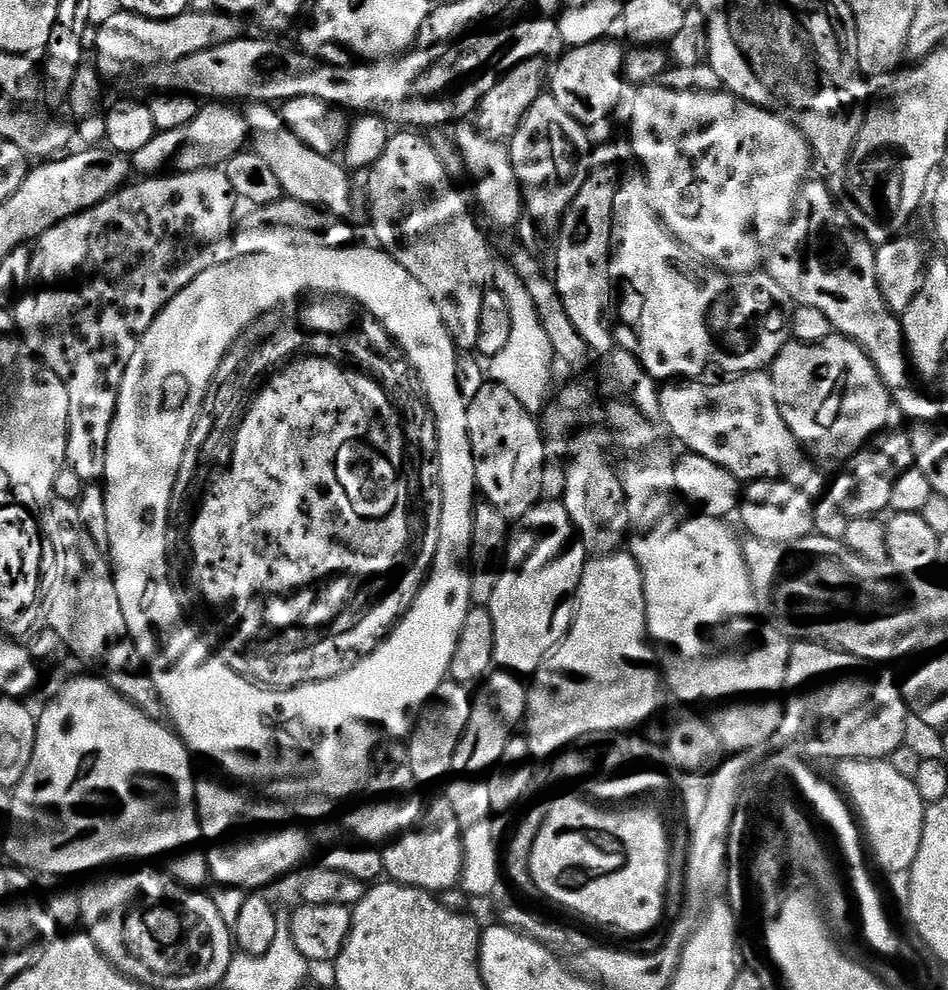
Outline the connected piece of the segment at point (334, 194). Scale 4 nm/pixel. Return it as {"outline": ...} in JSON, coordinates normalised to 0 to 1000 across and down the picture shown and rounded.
{"outline":[[[266,103],[256,110],[257,121],[262,124],[265,148],[285,167],[285,172],[293,179],[293,188],[297,188],[300,198],[305,202],[323,204],[332,210],[341,210],[349,218],[361,220],[372,228],[380,228],[386,222],[386,206],[376,195],[371,187],[368,171],[354,160],[335,156],[335,152],[327,152],[319,139],[300,127],[300,120],[294,112],[283,103]]]}

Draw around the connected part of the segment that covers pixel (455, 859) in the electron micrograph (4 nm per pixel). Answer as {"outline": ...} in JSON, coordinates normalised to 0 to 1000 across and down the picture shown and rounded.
{"outline":[[[463,806],[450,813],[449,819],[443,825],[442,833],[415,847],[412,852],[404,858],[405,881],[410,890],[419,893],[426,893],[430,897],[443,897],[446,901],[457,903],[468,903],[477,896],[486,892],[488,883],[488,846],[486,844],[483,825],[479,822],[479,816],[469,806]]]}

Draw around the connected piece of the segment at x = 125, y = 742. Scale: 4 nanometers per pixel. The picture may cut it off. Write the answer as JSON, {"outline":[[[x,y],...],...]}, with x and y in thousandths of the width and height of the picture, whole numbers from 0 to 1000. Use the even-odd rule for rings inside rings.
{"outline":[[[92,681],[93,683],[80,683],[77,687],[72,687],[63,695],[63,700],[40,719],[38,728],[38,748],[36,749],[36,762],[32,766],[32,774],[27,774],[27,782],[12,797],[13,801],[13,830],[11,842],[3,845],[4,861],[9,865],[12,872],[22,879],[31,882],[49,881],[53,885],[63,885],[59,887],[76,887],[83,881],[97,881],[100,877],[105,877],[109,873],[114,873],[118,865],[110,861],[117,853],[122,853],[126,848],[131,848],[131,861],[135,865],[149,865],[149,870],[160,871],[164,865],[181,865],[185,861],[190,861],[187,865],[181,865],[177,869],[176,880],[182,889],[204,898],[210,898],[211,893],[220,892],[222,882],[219,880],[218,864],[210,856],[203,857],[206,853],[212,852],[211,827],[207,825],[207,790],[208,785],[203,784],[204,761],[199,760],[194,748],[186,742],[185,738],[176,730],[170,729],[166,724],[155,723],[146,713],[141,713],[130,703],[124,701],[104,682]]]}

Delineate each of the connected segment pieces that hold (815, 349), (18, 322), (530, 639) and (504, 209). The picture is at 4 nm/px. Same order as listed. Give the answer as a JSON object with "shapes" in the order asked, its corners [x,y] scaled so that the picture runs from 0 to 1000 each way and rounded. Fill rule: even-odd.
{"shapes":[[[[879,337],[865,347],[845,347],[843,345],[832,345],[828,347],[827,353],[821,357],[819,363],[815,364],[812,369],[812,379],[816,386],[816,398],[821,402],[821,410],[825,414],[825,422],[829,422],[829,430],[833,430],[833,434],[844,443],[849,454],[851,454],[858,462],[864,463],[866,466],[886,465],[885,467],[893,467],[915,449],[911,447],[914,447],[916,443],[919,445],[921,441],[938,431],[939,425],[937,425],[937,419],[943,416],[941,398],[937,395],[937,391],[934,390],[920,363],[914,359],[911,353],[908,352],[906,347],[902,347],[902,345],[895,342],[893,339]]],[[[218,170],[218,171],[217,171],[217,172],[205,172],[205,173],[204,173],[204,174],[186,174],[186,175],[185,175],[185,176],[165,176],[165,177],[161,177],[161,178],[160,178],[160,179],[159,179],[159,180],[152,180],[152,181],[149,181],[149,182],[152,182],[152,183],[150,183],[150,184],[149,184],[149,186],[142,186],[142,184],[139,184],[139,185],[136,185],[136,186],[135,186],[135,187],[134,187],[134,188],[132,188],[132,189],[130,189],[130,190],[128,190],[128,191],[127,191],[127,193],[124,193],[124,194],[122,194],[122,195],[121,195],[121,196],[120,196],[120,197],[119,197],[119,198],[117,198],[117,199],[116,199],[116,200],[112,200],[112,201],[111,201],[111,202],[110,202],[110,203],[109,203],[109,204],[107,204],[107,206],[104,206],[104,207],[103,207],[103,208],[99,208],[99,209],[98,209],[98,210],[93,210],[93,211],[92,211],[92,212],[90,212],[90,214],[84,214],[84,215],[83,215],[83,216],[82,216],[82,217],[81,217],[81,218],[75,218],[75,219],[74,219],[74,220],[70,220],[70,221],[69,221],[69,222],[68,222],[68,223],[66,223],[66,224],[65,224],[65,225],[64,225],[64,226],[58,226],[58,227],[57,227],[57,228],[56,228],[56,229],[55,229],[55,230],[54,230],[54,231],[53,231],[53,232],[49,232],[49,233],[47,233],[47,234],[45,234],[45,236],[44,236],[44,237],[43,237],[43,238],[42,238],[42,240],[41,240],[41,242],[39,242],[39,243],[37,243],[37,246],[36,246],[36,249],[35,249],[35,251],[34,251],[34,264],[33,264],[33,265],[32,265],[32,285],[31,285],[31,286],[30,286],[30,292],[27,292],[27,293],[26,293],[26,295],[25,295],[25,297],[24,297],[24,299],[22,299],[22,301],[21,301],[21,303],[20,303],[20,304],[19,304],[19,306],[17,306],[17,310],[16,310],[16,312],[15,312],[15,327],[16,327],[16,330],[17,330],[17,331],[18,331],[18,332],[19,332],[19,335],[20,335],[20,338],[21,338],[21,339],[22,339],[22,340],[23,340],[23,343],[24,343],[24,339],[23,339],[23,338],[25,338],[25,343],[26,343],[26,345],[27,345],[27,346],[30,346],[30,352],[31,352],[31,354],[32,354],[32,355],[34,355],[34,356],[31,356],[31,357],[33,357],[33,359],[34,359],[34,360],[35,360],[35,361],[38,361],[38,362],[41,362],[41,363],[43,363],[43,364],[45,364],[45,366],[46,366],[46,369],[47,369],[47,370],[49,370],[49,371],[51,371],[51,372],[52,372],[52,373],[53,373],[53,374],[57,374],[57,375],[58,375],[58,376],[59,376],[59,377],[60,377],[60,378],[61,378],[61,382],[65,382],[65,386],[70,386],[70,394],[71,394],[71,395],[72,395],[72,397],[73,397],[73,398],[74,398],[74,426],[73,426],[73,427],[72,427],[72,468],[71,468],[71,470],[70,470],[70,471],[71,471],[71,472],[72,472],[72,473],[73,473],[73,474],[74,474],[74,475],[78,475],[78,479],[82,479],[82,483],[86,483],[86,484],[88,484],[88,485],[90,485],[90,487],[105,487],[105,486],[109,486],[109,484],[110,484],[110,476],[111,476],[111,475],[112,475],[112,455],[113,455],[113,454],[114,454],[114,443],[115,443],[115,442],[116,442],[116,434],[117,434],[117,433],[118,433],[118,427],[119,427],[119,426],[120,426],[120,422],[121,422],[121,421],[122,421],[122,407],[123,407],[123,406],[124,406],[124,398],[126,398],[126,397],[127,397],[127,391],[128,391],[128,390],[129,390],[129,382],[130,382],[130,381],[131,381],[131,379],[132,379],[132,378],[133,378],[133,370],[137,370],[137,362],[141,362],[141,354],[146,354],[146,349],[147,349],[147,348],[148,348],[148,342],[149,342],[149,341],[150,341],[150,340],[152,340],[152,338],[153,338],[153,337],[154,337],[154,333],[155,333],[155,332],[156,332],[156,331],[157,331],[157,330],[158,330],[158,328],[160,328],[160,326],[161,326],[161,325],[162,325],[162,324],[164,324],[164,323],[165,323],[165,318],[167,318],[167,317],[168,317],[168,316],[169,316],[169,315],[170,315],[170,313],[171,313],[171,312],[172,312],[172,311],[174,311],[174,309],[176,309],[176,308],[177,308],[177,306],[178,306],[178,305],[180,305],[180,303],[182,303],[182,301],[184,301],[184,300],[185,300],[185,299],[186,299],[186,298],[188,298],[188,297],[189,297],[189,296],[190,296],[190,294],[192,294],[192,293],[193,293],[193,292],[194,292],[194,291],[195,291],[195,290],[196,290],[196,289],[200,289],[200,285],[205,285],[205,281],[209,281],[209,277],[213,277],[213,276],[214,276],[214,275],[216,275],[216,274],[217,274],[217,273],[222,273],[222,272],[223,272],[223,271],[225,271],[225,269],[227,269],[227,267],[236,267],[236,266],[237,266],[237,265],[239,265],[239,263],[243,263],[243,262],[246,262],[246,259],[247,259],[247,256],[246,256],[246,253],[245,253],[245,236],[246,236],[246,233],[247,233],[247,223],[248,223],[248,222],[249,222],[249,221],[250,221],[250,218],[251,218],[251,213],[250,213],[250,214],[249,214],[249,206],[250,206],[250,207],[251,207],[251,202],[250,202],[250,199],[249,199],[249,198],[248,198],[248,197],[247,197],[247,195],[246,195],[246,192],[245,192],[245,189],[244,189],[244,188],[243,188],[243,180],[242,180],[242,179],[241,179],[241,178],[239,178],[239,177],[238,177],[238,175],[237,175],[237,174],[236,174],[236,173],[234,173],[234,172],[233,172],[233,171],[232,171],[232,170]]],[[[571,504],[558,517],[546,526],[549,533],[539,538],[534,559],[535,573],[540,575],[528,577],[525,592],[521,592],[519,606],[513,611],[519,619],[521,628],[521,661],[520,668],[531,678],[541,681],[563,681],[570,671],[584,655],[595,646],[601,636],[605,621],[605,603],[612,596],[612,585],[618,569],[618,555],[612,542],[605,539],[601,519],[597,519],[597,511],[590,504]]],[[[498,123],[482,124],[479,132],[481,132],[481,137],[479,136],[481,152],[489,161],[489,173],[493,181],[498,181],[498,190],[502,193],[502,202],[506,205],[512,220],[528,226],[536,232],[543,231],[551,221],[554,209],[553,196],[549,192],[537,146],[513,139]]]]}

